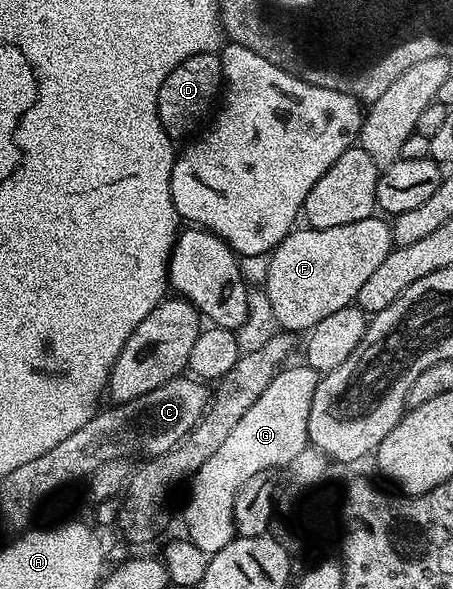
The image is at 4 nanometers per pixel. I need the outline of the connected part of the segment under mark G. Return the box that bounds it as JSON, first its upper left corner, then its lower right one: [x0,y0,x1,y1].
[183,363,321,555]

